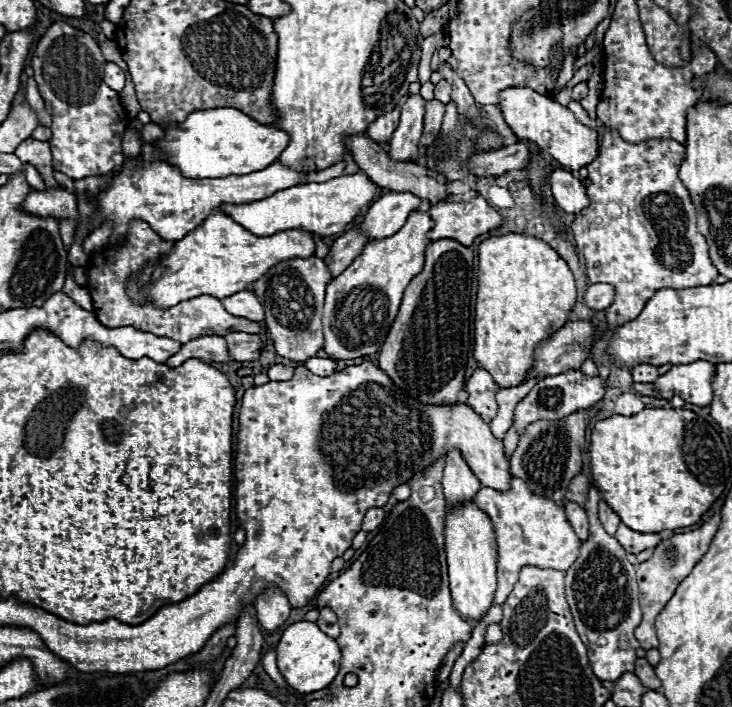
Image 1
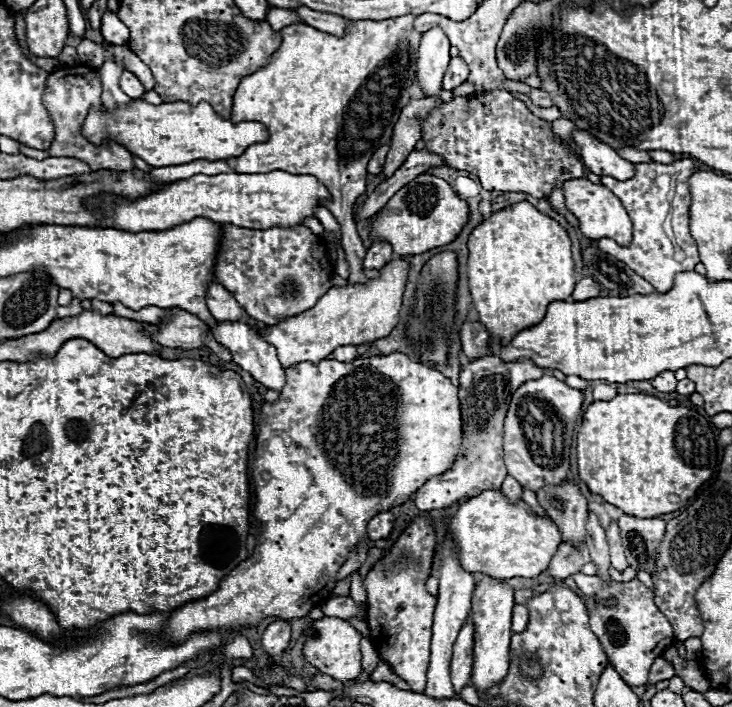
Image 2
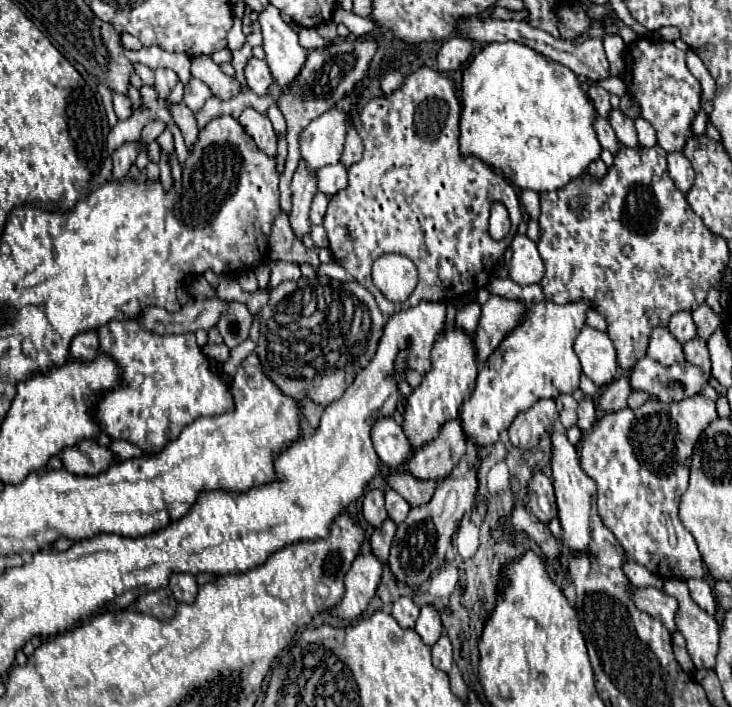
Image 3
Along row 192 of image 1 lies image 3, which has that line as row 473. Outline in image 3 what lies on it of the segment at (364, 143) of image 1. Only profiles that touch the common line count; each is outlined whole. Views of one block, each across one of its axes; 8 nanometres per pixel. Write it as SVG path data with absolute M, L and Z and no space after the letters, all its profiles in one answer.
M448 420L440 428L438 438L416 450L412 458L402 466L402 470L412 472L420 480L440 480L440 476L448 476L460 462L466 452L466 442L468 440L460 420Z

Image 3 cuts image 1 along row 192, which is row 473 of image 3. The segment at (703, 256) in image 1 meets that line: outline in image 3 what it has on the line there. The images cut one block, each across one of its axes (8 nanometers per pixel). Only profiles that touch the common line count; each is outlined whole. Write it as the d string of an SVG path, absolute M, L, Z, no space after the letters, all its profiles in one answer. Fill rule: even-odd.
M704 394L672 402L668 408L650 398L640 408L624 408L620 412L604 414L602 420L596 422L596 426L583 437L580 444L580 465L598 484L598 512L600 516L604 516L604 524L612 528L614 536L620 540L626 556L632 562L646 566L652 574L664 580L690 580L704 576L702 556L698 552L696 540L678 518L678 504L680 496L688 488L688 470L692 464L690 458L694 444L702 430L716 418L716 404ZM666 418L670 418L672 424L666 426Z

